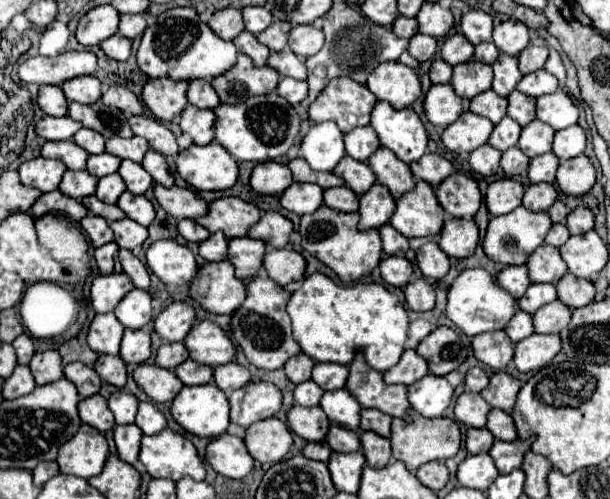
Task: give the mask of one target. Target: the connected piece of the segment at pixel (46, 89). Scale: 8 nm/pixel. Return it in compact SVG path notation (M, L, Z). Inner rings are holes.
M41 86L37 104L47 116L67 116L69 102L61 92L61 86Z

